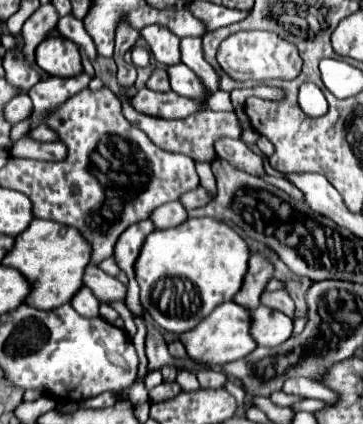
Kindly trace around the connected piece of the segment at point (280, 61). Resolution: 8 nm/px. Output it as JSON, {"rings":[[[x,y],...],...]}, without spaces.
{"rings":[[[263,30],[240,31],[220,44],[216,59],[233,80],[293,80],[299,76],[303,61],[295,44],[274,32]]]}

